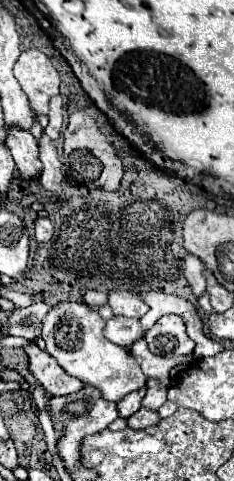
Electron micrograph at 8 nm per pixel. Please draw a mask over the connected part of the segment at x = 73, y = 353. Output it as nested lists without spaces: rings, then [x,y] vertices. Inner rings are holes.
[[[58,302],[44,316],[42,338],[46,342],[46,352],[56,358],[56,362],[74,378],[92,384],[102,392],[106,400],[118,402],[128,392],[144,386],[144,374],[130,352],[108,342],[102,334],[106,320],[100,318],[96,308],[84,302]]]

